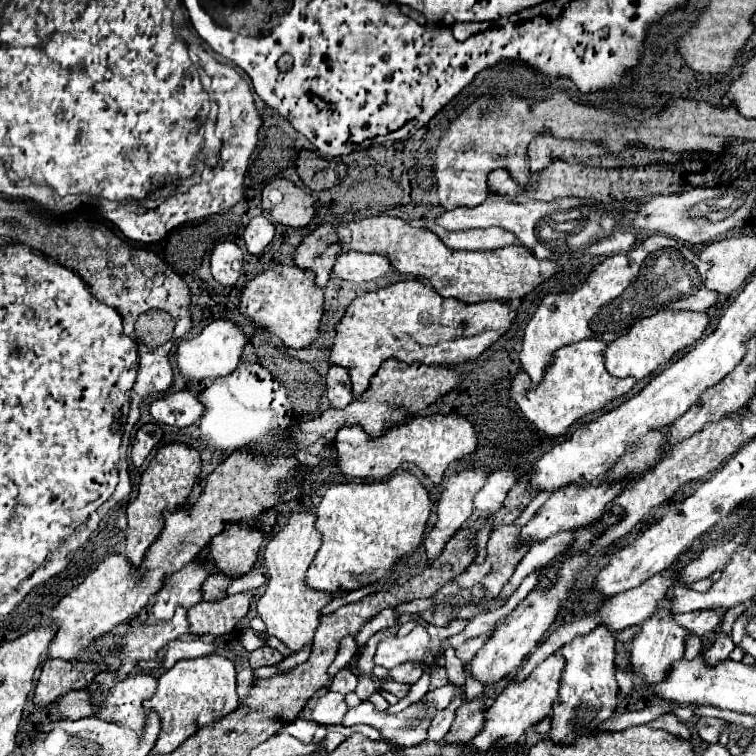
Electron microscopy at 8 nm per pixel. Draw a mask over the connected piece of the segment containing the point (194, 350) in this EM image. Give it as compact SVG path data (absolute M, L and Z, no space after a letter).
M217 319L209 323L197 337L181 341L177 347L175 359L185 379L215 379L219 375L227 375L235 371L245 345L247 345L247 337L243 335L243 331L235 321Z

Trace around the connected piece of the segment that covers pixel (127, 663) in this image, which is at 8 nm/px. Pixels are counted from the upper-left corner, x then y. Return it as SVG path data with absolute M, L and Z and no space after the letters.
M179 607L179 611L175 611L173 619L169 619L167 623L153 623L153 625L145 623L141 627L131 627L119 641L121 645L119 653L121 663L117 667L119 679L129 677L139 661L155 659L161 647L187 633L189 633L187 609L183 607Z

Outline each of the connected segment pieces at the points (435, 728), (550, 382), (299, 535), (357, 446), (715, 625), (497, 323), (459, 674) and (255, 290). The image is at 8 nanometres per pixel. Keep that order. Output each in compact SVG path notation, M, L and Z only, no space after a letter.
M453 697L449 707L443 709L443 711L437 711L433 723L429 726L427 740L428 741L441 741L445 737L445 733L449 731L451 723L453 723L453 717L455 717L455 711L465 703L465 697Z
M583 339L579 343L561 347L555 353L555 361L551 367L547 367L545 377L537 385L537 389L531 387L531 379L527 373L523 371L517 373L517 377L511 383L511 399L519 405L523 415L535 427L539 427L541 431L553 437L565 435L573 423L577 423L589 413L601 411L613 399L627 395L637 383L631 377L617 379L605 369L605 359L603 359L605 347L607 343L597 339Z
M305 507L291 515L285 529L271 537L265 547L265 569L269 577L263 597L257 601L257 613L265 621L267 633L285 643L293 653L313 643L313 633L321 619L319 611L333 599L323 591L309 589L305 583L305 573L319 547L321 537L319 531L315 529L315 515L309 513Z
M431 415L431 417L413 417L413 419L407 419L401 427L395 427L395 429L389 429L383 437L379 439L371 439L367 437L367 433L361 429L361 427L345 427L337 433L337 467L343 475L349 475L349 477L359 477L359 479L385 479L389 477L395 469L399 469L403 463L413 463L417 465L435 485L441 485L441 479L443 479L443 473L445 469L469 455L469 453L475 453L477 451L477 433L473 429L473 425L461 417L461 415Z
M707 609L707 611L695 611L695 613L683 613L675 615L675 621L687 629L687 635L699 635L703 637L705 633L719 629L721 619L723 619L723 609Z
M401 281L385 289L365 293L349 305L337 325L335 345L329 359L349 371L353 393L355 397L361 397L385 359L443 367L457 367L461 363L475 361L511 329L515 315L517 311L505 301L467 305L455 299L443 299L435 289L421 281Z
M451 645L445 647L445 669L447 669L447 675L449 675L449 681L459 687L459 689L465 689L465 669L463 669L463 663L455 657L455 649Z
M275 265L251 279L241 293L241 311L257 325L263 325L291 349L307 349L319 337L323 317L323 289L315 283L315 273L291 265Z

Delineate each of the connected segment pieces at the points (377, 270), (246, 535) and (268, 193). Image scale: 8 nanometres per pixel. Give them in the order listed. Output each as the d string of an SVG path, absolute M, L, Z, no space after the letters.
M347 251L339 255L333 267L333 277L347 279L353 283L365 283L365 281L375 281L391 271L393 271L391 263L383 255Z
M233 523L221 535L215 535L209 545L209 557L215 561L219 571L235 579L255 567L259 547L265 539L267 533L247 523Z
M277 179L263 189L263 211L271 221L287 227L307 227L315 215L313 197L287 179Z

